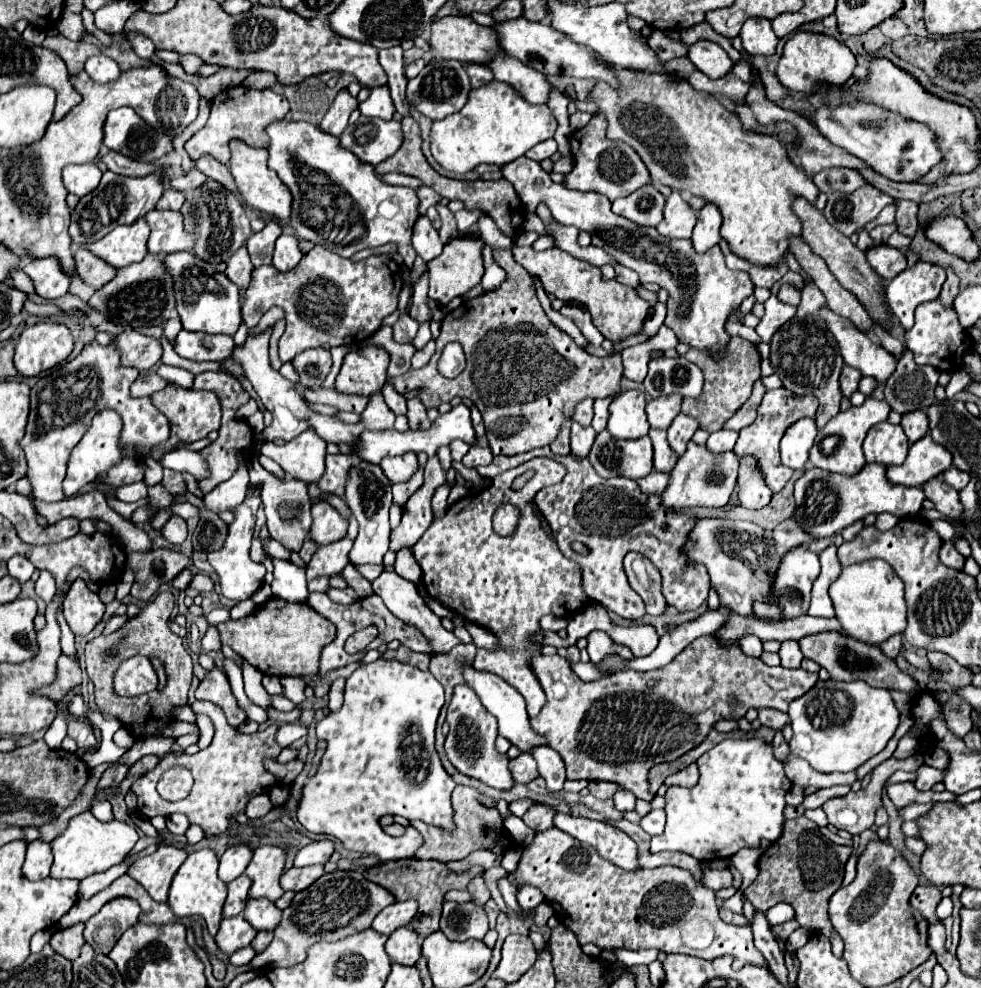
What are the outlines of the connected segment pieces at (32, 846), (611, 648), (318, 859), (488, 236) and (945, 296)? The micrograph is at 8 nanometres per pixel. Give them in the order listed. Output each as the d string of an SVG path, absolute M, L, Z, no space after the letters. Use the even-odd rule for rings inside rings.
M36 840L28 844L28 852L26 852L26 862L24 862L24 876L28 880L42 880L50 874L50 866L52 866L52 850L50 844Z
M594 630L594 632L588 634L588 654L590 654L590 662L592 662L592 664L600 664L600 662L602 662L606 656L610 656L610 654L620 656L622 660L632 660L632 658L634 658L632 652L630 652L630 648L616 644L616 642L614 642L606 632L602 632L602 630Z
M314 840L304 850L298 852L294 866L312 866L312 864L326 864L334 854L334 844L330 840Z
M482 216L482 218L478 220L478 226L480 226L480 236L482 236L482 240L484 240L488 246L492 246L493 249L512 248L512 246L514 246L512 240L498 230L498 226L494 224L494 220L492 220L490 216Z
M946 268L946 274L948 274L948 278L946 278L944 288L940 292L940 300L944 306L952 306L952 300L958 294L958 276L952 272L952 268Z

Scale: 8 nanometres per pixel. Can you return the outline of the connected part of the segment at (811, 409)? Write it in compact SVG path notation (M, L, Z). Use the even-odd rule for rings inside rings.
M778 388L778 390L768 390L764 394L764 400L758 408L758 418L754 420L754 424L746 426L740 432L740 438L734 446L734 452L738 458L742 456L754 456L756 458L756 466L760 468L760 474L764 476L764 482L768 482L768 488L772 488L772 492L780 492L784 488L784 484L790 480L792 476L792 468L784 466L780 462L780 450L778 450L778 442L784 436L786 428L790 424L794 424L800 418L814 418L818 410L818 400L814 396L794 396L790 390L786 388Z

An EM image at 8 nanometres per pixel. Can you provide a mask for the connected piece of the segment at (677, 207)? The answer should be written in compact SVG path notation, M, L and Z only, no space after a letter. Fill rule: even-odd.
M674 190L666 198L664 220L656 226L656 230L668 238L690 238L694 224L696 224L696 212L690 208L688 202L682 200L680 192Z

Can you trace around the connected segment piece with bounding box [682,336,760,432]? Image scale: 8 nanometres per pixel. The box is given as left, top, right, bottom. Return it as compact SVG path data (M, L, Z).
M733 336L728 344L728 356L720 362L714 362L706 352L700 352L694 348L690 348L684 358L702 370L704 388L696 400L684 398L682 412L696 418L700 422L700 428L704 428L708 432L716 432L716 430L724 428L726 420L732 418L736 414L736 410L748 400L748 396L752 392L752 384L760 378L760 354L756 350L756 344L742 340L739 336Z

